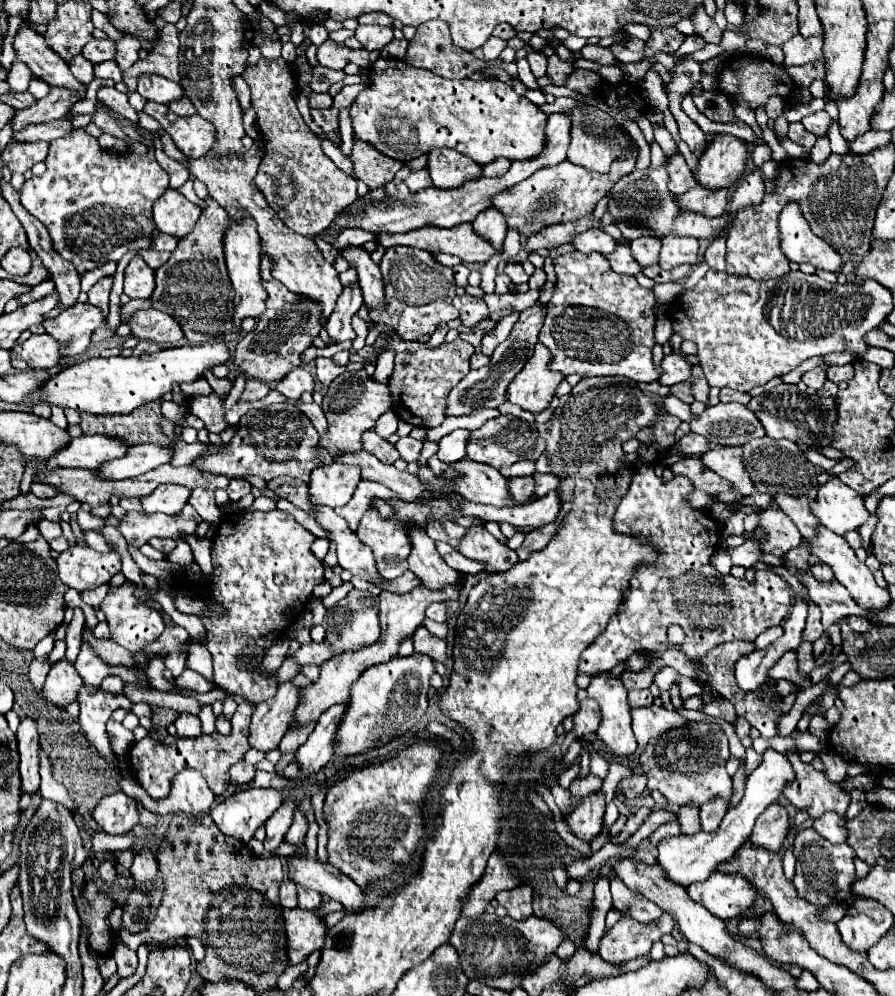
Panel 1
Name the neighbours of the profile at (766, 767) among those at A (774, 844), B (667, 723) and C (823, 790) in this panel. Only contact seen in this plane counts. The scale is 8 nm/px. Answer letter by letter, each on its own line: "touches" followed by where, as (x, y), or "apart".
A: touches (761, 813)
B: apart
C: touches (793, 773)

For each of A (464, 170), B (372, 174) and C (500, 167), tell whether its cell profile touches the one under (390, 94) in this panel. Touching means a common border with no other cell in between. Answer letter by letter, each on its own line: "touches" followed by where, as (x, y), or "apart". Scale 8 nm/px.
A: touches (458, 152)
B: touches (378, 151)
C: touches (495, 159)

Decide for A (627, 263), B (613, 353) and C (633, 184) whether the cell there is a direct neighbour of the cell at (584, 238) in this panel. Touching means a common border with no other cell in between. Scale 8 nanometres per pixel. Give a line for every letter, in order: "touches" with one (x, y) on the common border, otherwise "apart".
A: touches (613, 250)
B: touches (590, 251)
C: apart

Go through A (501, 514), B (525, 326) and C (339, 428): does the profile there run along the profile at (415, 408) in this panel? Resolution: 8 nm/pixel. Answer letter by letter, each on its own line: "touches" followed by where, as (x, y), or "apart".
A: apart
B: touches (451, 390)
C: touches (389, 395)

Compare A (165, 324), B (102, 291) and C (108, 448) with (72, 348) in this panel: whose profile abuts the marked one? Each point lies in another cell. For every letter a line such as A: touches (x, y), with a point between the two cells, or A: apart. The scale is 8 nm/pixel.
A: apart
B: touches (98, 308)
C: apart

